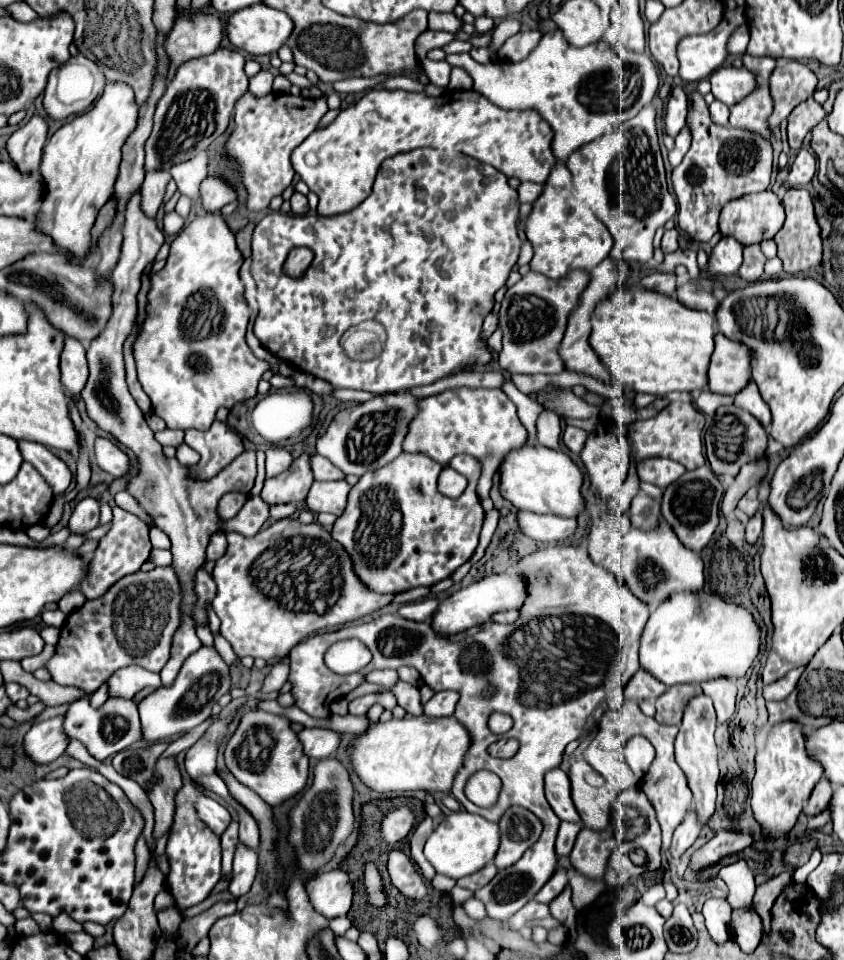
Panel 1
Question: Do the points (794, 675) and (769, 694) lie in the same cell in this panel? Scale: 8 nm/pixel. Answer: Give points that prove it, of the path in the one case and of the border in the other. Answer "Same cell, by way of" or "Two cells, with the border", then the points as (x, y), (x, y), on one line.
Same cell, by way of (785, 691)

